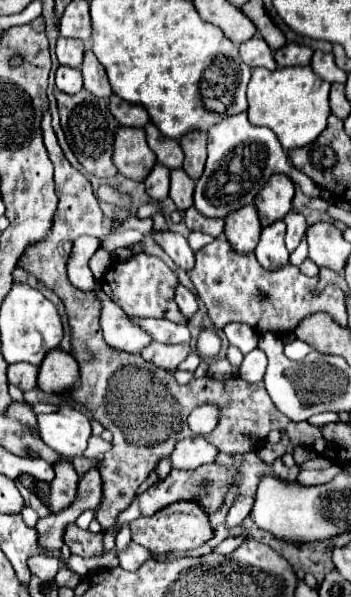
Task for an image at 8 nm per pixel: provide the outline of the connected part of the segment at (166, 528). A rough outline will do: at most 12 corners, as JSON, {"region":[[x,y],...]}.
{"region":[[191,500],[131,522],[133,542],[185,554],[215,532]]}

